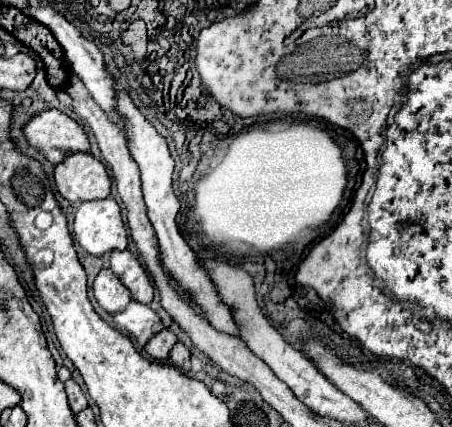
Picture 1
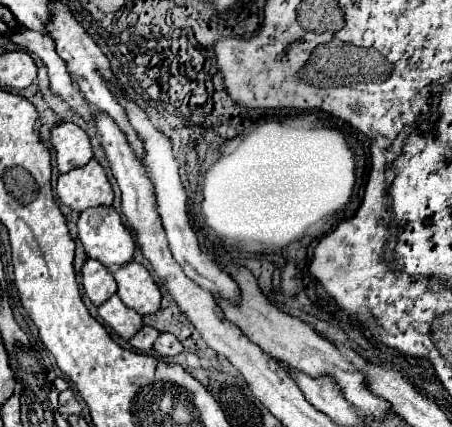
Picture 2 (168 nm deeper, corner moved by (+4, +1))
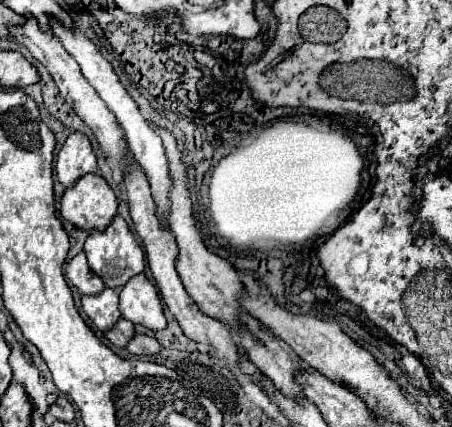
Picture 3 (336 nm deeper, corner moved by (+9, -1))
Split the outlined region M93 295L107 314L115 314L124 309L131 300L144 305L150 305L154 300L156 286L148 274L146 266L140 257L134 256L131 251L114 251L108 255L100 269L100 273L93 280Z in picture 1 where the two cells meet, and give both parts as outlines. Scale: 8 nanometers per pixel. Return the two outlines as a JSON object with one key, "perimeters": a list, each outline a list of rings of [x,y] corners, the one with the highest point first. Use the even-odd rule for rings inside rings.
{"perimeters":[[[[114,251],[107,257],[112,273],[119,278],[131,294],[131,300],[150,305],[154,300],[156,286],[140,257],[131,251]]],[[[105,260],[100,273],[93,280],[93,295],[107,314],[115,314],[131,302],[129,290],[112,273],[110,264]]]]}

